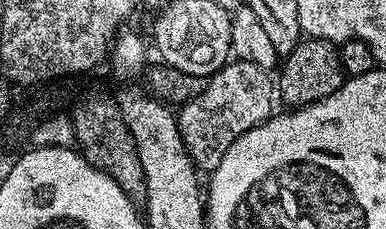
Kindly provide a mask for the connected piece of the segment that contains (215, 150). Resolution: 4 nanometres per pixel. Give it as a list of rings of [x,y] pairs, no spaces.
[[[245,59],[229,61],[211,75],[202,93],[178,111],[180,136],[184,148],[201,172],[210,173],[226,157],[226,149],[259,123],[264,123],[273,114],[274,79],[267,70]]]

